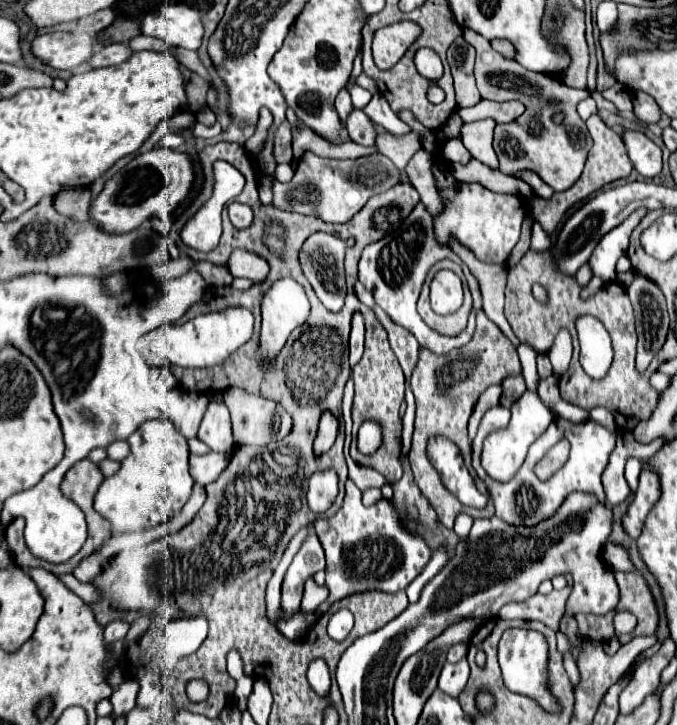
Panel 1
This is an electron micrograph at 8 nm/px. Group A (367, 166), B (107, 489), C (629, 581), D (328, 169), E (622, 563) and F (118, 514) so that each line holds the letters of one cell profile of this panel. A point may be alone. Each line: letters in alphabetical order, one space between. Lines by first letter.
A D
B F
C
E

